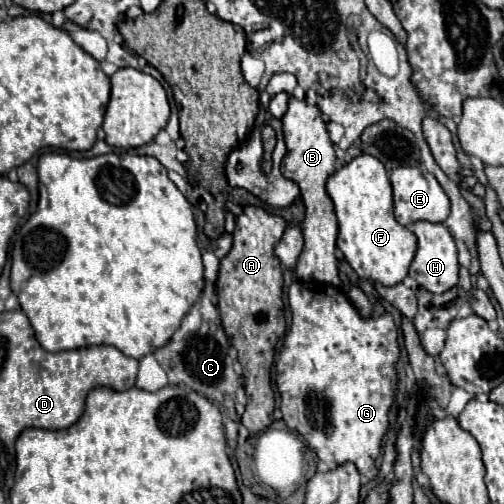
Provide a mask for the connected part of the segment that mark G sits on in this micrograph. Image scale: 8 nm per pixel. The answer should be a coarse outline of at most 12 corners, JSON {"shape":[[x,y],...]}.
{"shape":[[295,280],[283,420],[329,468],[375,458],[397,324]]}

